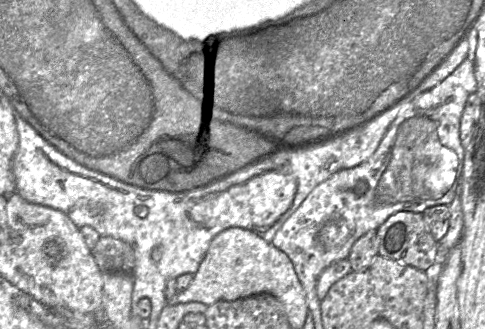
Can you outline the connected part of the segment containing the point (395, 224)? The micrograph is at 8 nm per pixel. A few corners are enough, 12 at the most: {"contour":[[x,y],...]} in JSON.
{"contour":[[401,211],[378,229],[378,255],[421,271],[439,242],[422,213]]}

